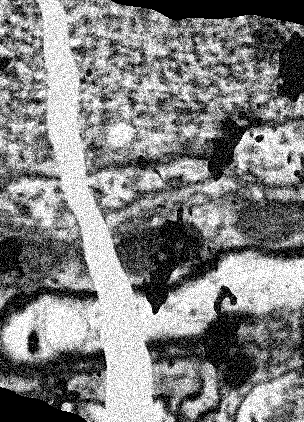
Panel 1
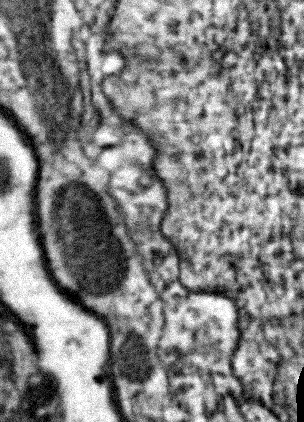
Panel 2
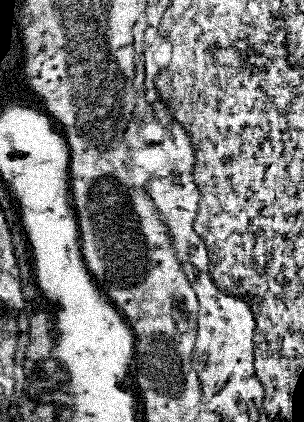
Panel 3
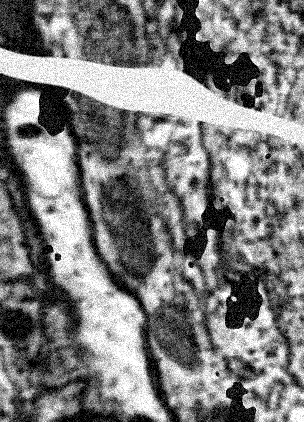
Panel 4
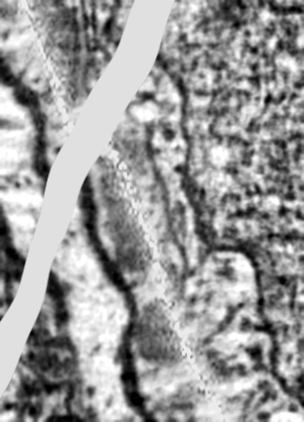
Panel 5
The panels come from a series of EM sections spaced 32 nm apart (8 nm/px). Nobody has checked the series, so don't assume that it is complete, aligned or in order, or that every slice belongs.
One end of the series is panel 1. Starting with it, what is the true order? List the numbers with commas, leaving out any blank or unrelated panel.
1, 4, 5, 3, 2

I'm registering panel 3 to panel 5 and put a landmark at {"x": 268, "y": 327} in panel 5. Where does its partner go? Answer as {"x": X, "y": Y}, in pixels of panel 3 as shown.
{"x": 260, "y": 377}

